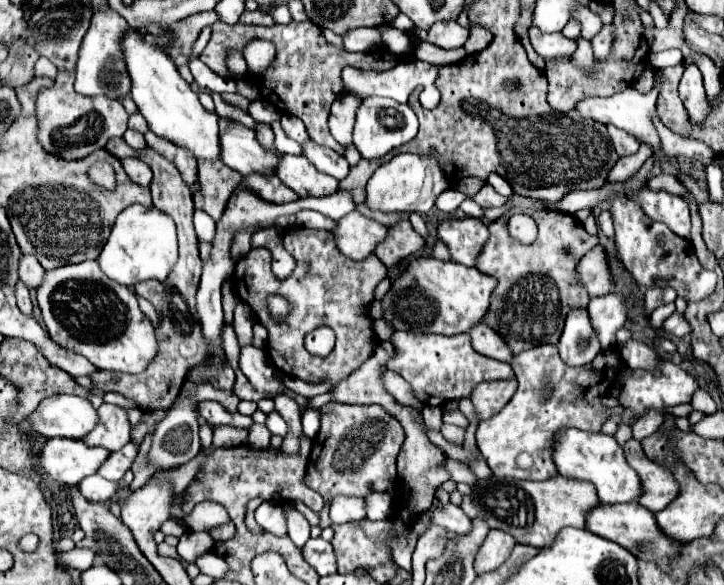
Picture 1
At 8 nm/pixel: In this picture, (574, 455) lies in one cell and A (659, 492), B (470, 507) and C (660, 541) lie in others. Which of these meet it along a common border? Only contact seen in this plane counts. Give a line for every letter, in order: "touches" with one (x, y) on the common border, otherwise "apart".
A: touches (635, 471)
B: touches (583, 480)
C: touches (618, 502)

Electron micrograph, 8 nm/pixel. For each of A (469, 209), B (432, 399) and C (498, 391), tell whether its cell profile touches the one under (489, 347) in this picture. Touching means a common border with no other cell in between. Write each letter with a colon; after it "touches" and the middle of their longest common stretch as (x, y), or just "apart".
A: apart
B: touches (482, 353)
C: apart

